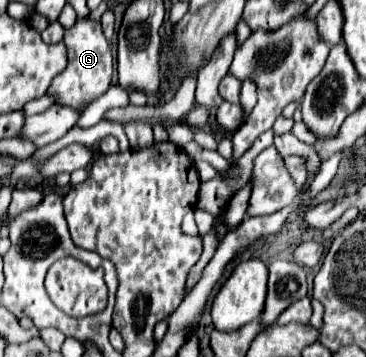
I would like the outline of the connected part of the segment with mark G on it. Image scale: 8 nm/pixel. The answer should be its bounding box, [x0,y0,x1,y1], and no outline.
[48,19,112,107]

